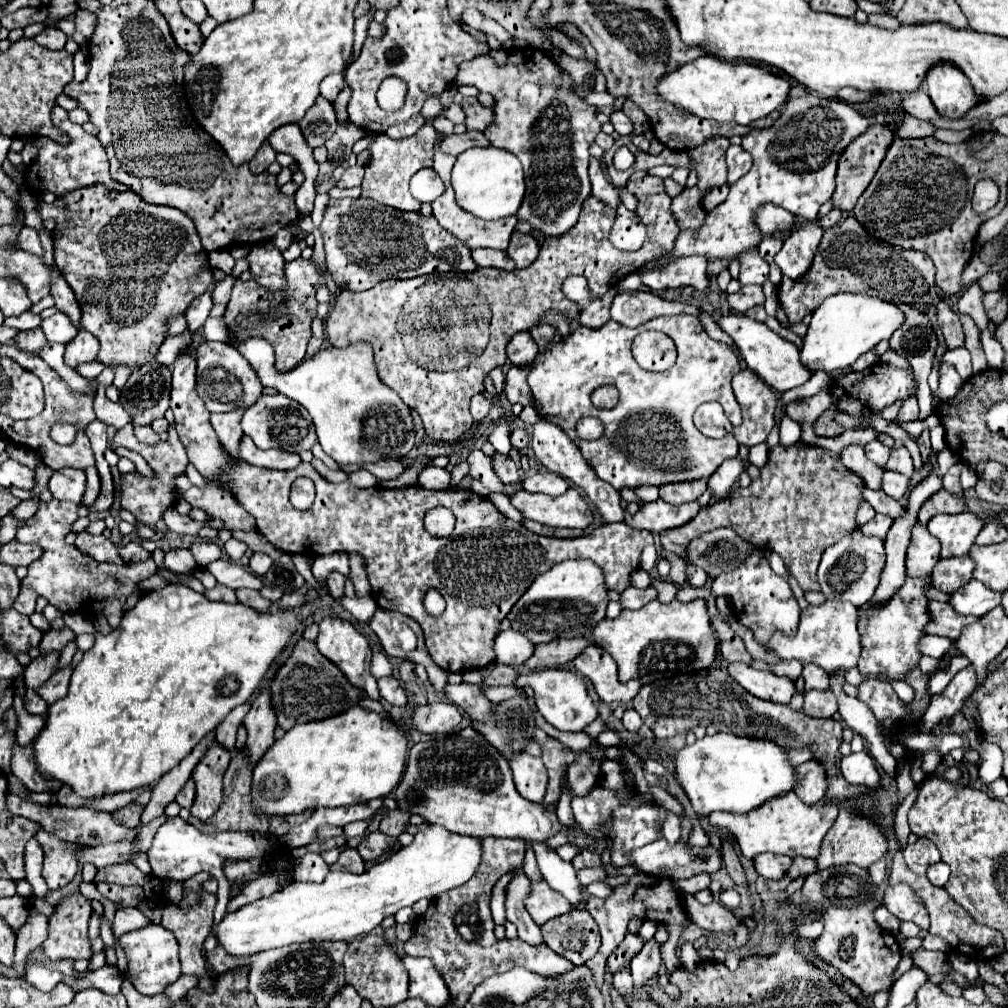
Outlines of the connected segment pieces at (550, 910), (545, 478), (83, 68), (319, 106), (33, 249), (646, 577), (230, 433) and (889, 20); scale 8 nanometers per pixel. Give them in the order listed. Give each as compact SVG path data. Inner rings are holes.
M542 880L542 882L532 882L532 892L530 898L526 900L526 910L536 920L536 924L542 926L552 918L570 912L572 904Z
M544 472L544 474L532 474L528 478L522 480L522 486L528 490L528 492L542 492L542 494L550 494L550 496L558 496L558 494L564 494L570 484L554 474L554 472Z
M84 52L74 54L74 80L84 80L88 72L88 56Z
M318 96L316 104L306 112L306 116L298 124L310 148L324 146L324 142L336 132L336 116L332 104L326 98Z
M24 226L20 236L18 236L18 248L36 256L42 256L42 242L40 242L40 234L34 228Z
M638 569L630 576L630 584L641 589L647 588L650 585L650 575L648 572Z
M238 408L234 412L226 413L211 413L210 424L222 444L222 448L226 450L226 454L240 462L240 456L238 456L238 444L242 440L242 430L240 430L240 418L244 414L244 408Z
M868 14L868 24L880 26L880 28L888 28L888 30L900 28L900 24L892 16L888 16L888 14Z

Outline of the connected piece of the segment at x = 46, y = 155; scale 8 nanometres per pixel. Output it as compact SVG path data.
M60 106L52 108L52 122L72 138L72 144L58 146L50 138L36 138L36 140L32 140L32 144L38 148L38 158L30 166L30 170L26 170L26 184L28 184L28 188L34 194L38 194L38 192L52 192L54 196L62 196L66 192L74 192L74 190L80 190L80 188L86 188L86 186L94 186L94 184L102 184L108 190L116 190L116 192L128 190L126 186L122 186L122 184L118 184L118 182L114 182L110 178L110 174L108 174L110 164L108 164L104 146L100 144L98 138L86 134L82 130L82 126L72 124L68 120L68 112L64 108L60 108Z

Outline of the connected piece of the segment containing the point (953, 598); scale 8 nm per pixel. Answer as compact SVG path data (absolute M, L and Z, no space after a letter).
M970 580L964 584L958 592L950 594L950 604L956 608L958 614L962 616L984 616L990 612L994 606L998 606L1002 596L998 592L992 592L978 580Z

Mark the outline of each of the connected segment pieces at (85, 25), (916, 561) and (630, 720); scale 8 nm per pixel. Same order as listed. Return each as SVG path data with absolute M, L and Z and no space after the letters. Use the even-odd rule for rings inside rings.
M78 10L74 22L76 22L76 32L74 32L72 38L74 38L80 46L86 46L88 40L90 40L90 36L92 36L92 32L94 32L96 18L94 18L94 14L88 12L88 10Z
M916 524L906 552L906 576L914 576L916 580L922 580L922 576L930 578L930 572L938 562L938 554L940 542L924 526Z
M626 710L624 712L624 718L622 718L622 724L624 724L624 728L628 730L628 732L638 732L638 728L642 726L642 718L638 716L638 712L636 710Z

